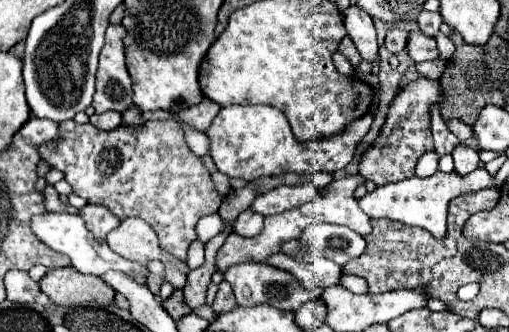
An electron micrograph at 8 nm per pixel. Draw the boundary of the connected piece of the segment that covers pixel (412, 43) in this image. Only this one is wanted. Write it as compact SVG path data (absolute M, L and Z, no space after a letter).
M411 32L411 34L409 34L409 38L407 38L407 54L409 54L415 62L439 58L435 38L423 36L421 32Z

